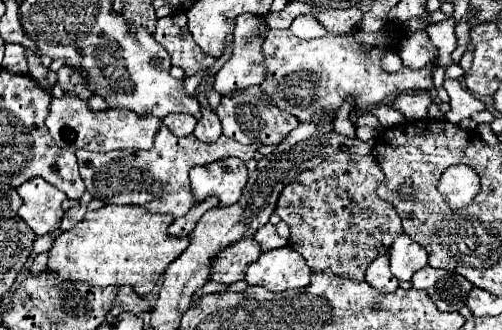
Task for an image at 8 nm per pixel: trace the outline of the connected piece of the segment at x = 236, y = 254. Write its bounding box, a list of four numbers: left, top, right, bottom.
[210,239,260,285]

